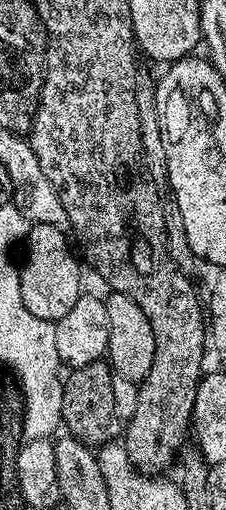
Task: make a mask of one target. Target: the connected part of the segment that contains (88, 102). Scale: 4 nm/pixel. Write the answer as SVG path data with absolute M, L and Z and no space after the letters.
M84 30L84 40L86 48L96 48L92 52L98 52L98 68L92 70L82 70L78 66L68 66L68 56L58 58L56 64L50 68L49 81L47 87L40 90L40 98L36 106L36 112L32 115L32 126L30 129L30 143L34 154L38 158L38 166L42 166L42 174L54 186L62 206L66 210L68 228L71 235L76 235L76 240L80 243L80 248L84 251L84 256L96 267L96 272L109 285L113 292L126 294L126 298L134 298L138 306L142 306L142 314L150 318L150 330L154 330L154 366L150 366L150 374L139 383L138 406L134 414L123 425L122 443L130 462L135 468L139 468L145 474L163 473L163 468L168 468L172 464L172 459L176 456L176 451L184 444L184 438L189 437L192 428L192 411L194 410L194 398L196 397L196 387L200 384L202 369L204 364L204 348L206 352L206 312L202 307L202 300L196 297L196 288L191 284L189 277L181 272L180 267L170 258L166 250L166 234L164 233L164 219L162 218L162 202L158 198L154 182L151 181L149 170L146 168L146 159L143 158L142 132L139 129L137 99L135 98L138 76L136 76L137 55L130 52L108 52L106 48L114 48L114 36L100 36L104 30Z

